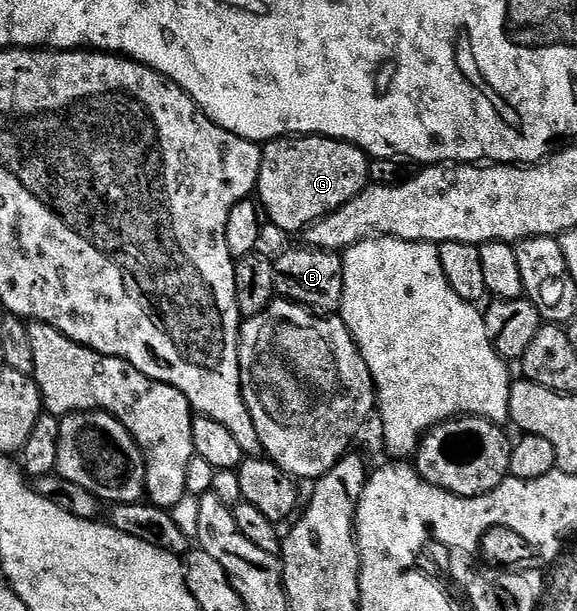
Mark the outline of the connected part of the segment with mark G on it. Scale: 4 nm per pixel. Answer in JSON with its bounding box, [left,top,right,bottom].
[255,135,370,234]

